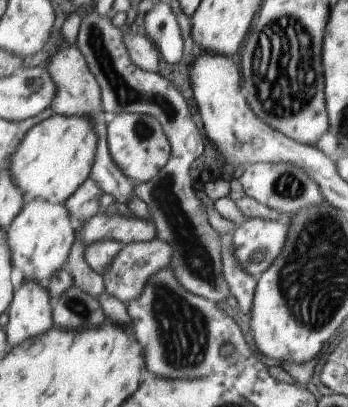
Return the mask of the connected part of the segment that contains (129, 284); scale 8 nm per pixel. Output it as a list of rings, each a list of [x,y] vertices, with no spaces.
[[[155,238],[155,240],[149,240],[149,242],[143,241],[124,245],[124,249],[114,258],[113,265],[110,266],[104,276],[106,291],[117,296],[119,300],[123,300],[125,304],[131,302],[133,296],[141,294],[141,290],[145,288],[147,280],[151,278],[151,272],[157,272],[157,270],[170,264],[173,253],[172,242],[165,239],[161,240],[161,238]]]

